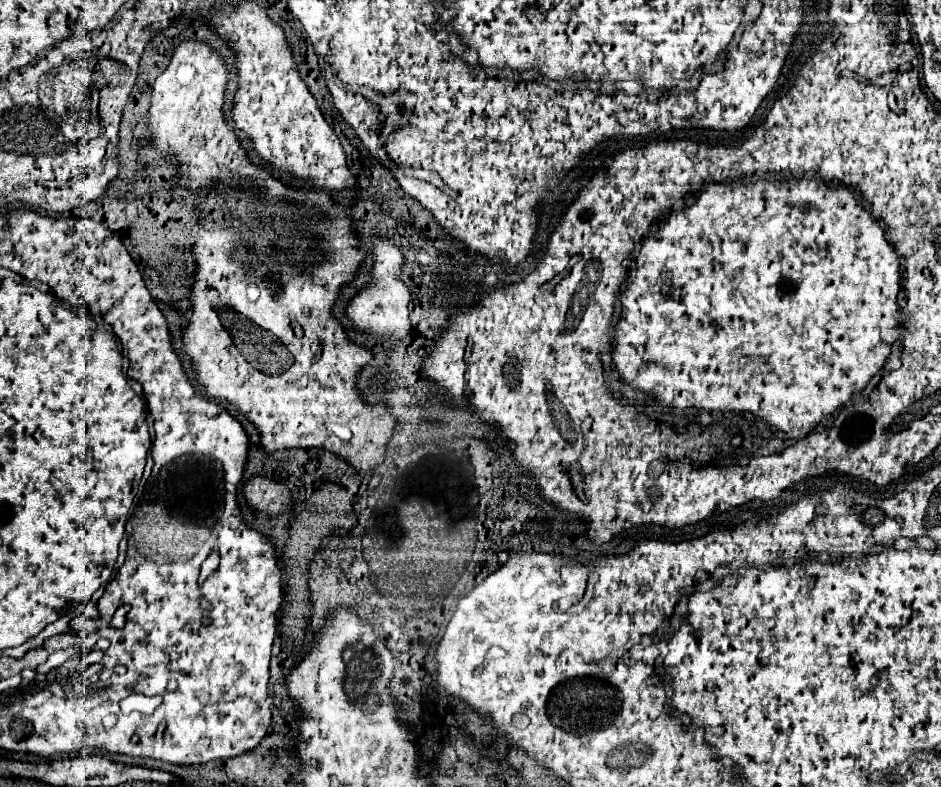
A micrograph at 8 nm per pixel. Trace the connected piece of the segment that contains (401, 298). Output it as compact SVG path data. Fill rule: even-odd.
M381 238L373 242L373 258L375 258L375 268L373 268L375 282L371 282L359 296L351 300L347 316L355 322L359 330L367 330L367 334L391 334L395 338L403 338L411 330L409 308L407 308L411 294L409 288L399 280L403 254L397 246L393 246L393 242Z

